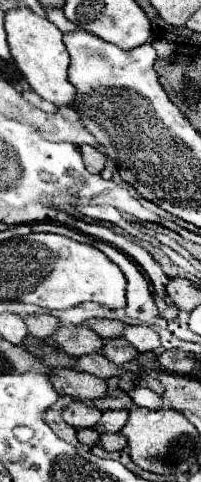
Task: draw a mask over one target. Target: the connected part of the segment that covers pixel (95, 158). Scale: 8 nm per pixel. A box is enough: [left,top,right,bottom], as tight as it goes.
[80,146,108,174]

